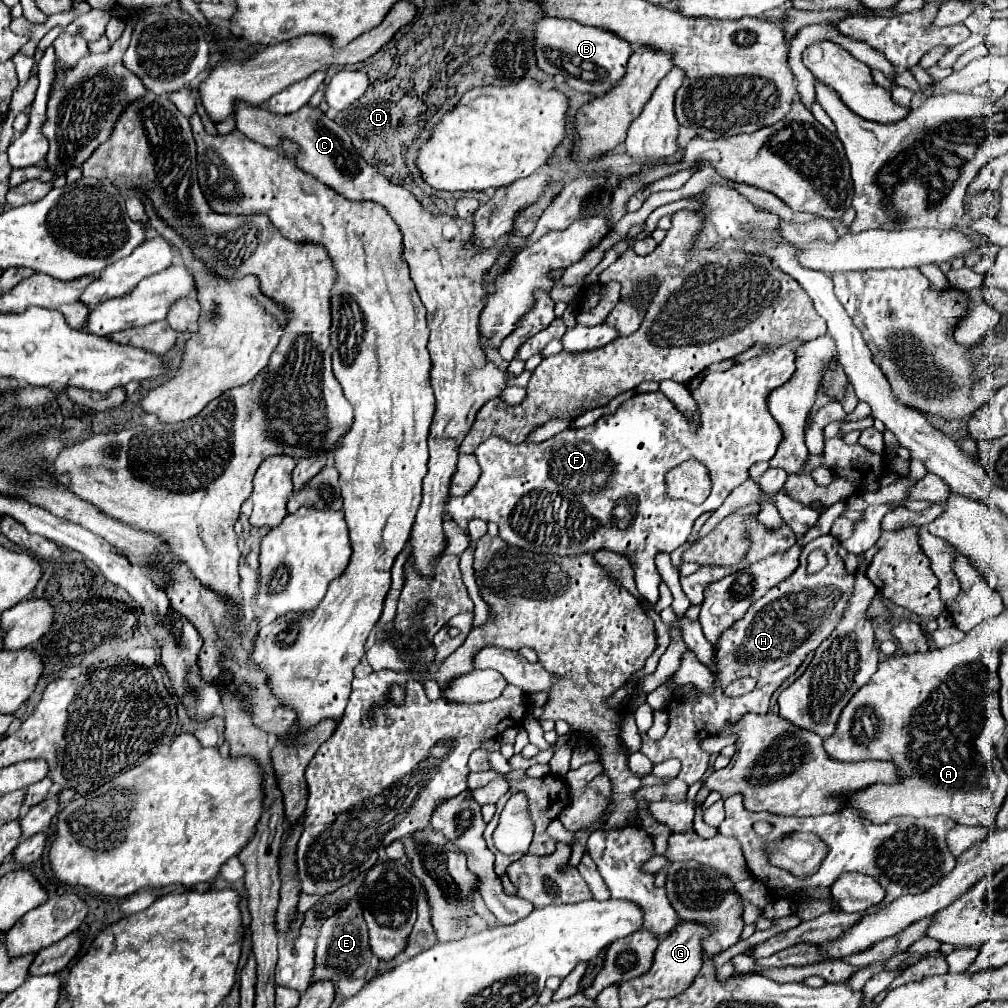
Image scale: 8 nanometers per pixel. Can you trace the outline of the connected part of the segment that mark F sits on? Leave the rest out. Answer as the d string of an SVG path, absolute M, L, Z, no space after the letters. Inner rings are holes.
M792 340L780 346L774 354L734 364L726 372L708 372L698 388L692 390L692 398L696 400L700 414L698 424L692 424L690 418L662 392L650 392L632 396L632 400L626 400L614 414L602 416L586 428L564 430L540 444L510 444L506 438L490 436L474 452L482 468L480 480L462 498L450 496L444 508L460 528L466 528L474 518L496 522L504 542L538 554L578 556L596 550L622 552L634 564L638 592L650 604L656 604L658 584L662 578L654 566L654 556L658 552L672 552L684 544L692 532L694 520L708 510L716 510L736 486L750 478L748 468L756 462L770 460L782 442L784 434L766 408L766 396L794 376L796 350L800 346L802 340ZM688 458L704 462L712 476L712 494L706 504L700 506L694 506L688 500L666 498L664 474Z

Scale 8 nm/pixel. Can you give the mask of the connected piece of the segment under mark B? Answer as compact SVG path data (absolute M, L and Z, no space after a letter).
M544 18L536 24L534 48L538 66L546 74L560 74L564 80L578 92L590 92L594 96L604 96L610 92L626 74L626 62L632 54L630 44L604 28L584 26L576 20L562 18Z

